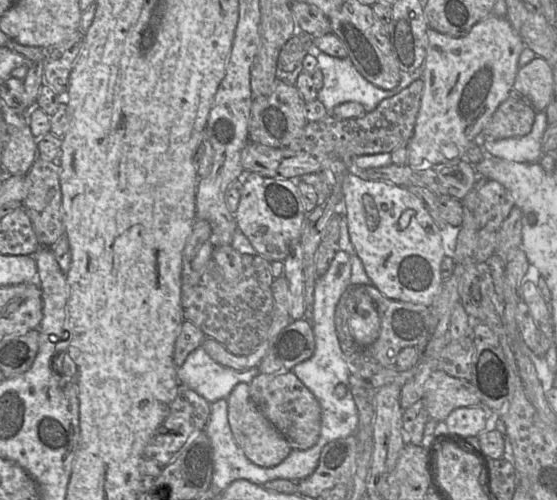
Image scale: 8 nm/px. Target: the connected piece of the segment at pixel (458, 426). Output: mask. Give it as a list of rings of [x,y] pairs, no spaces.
[[[483,406],[457,408],[443,422],[436,422],[437,431],[478,436],[486,426],[486,418]]]

